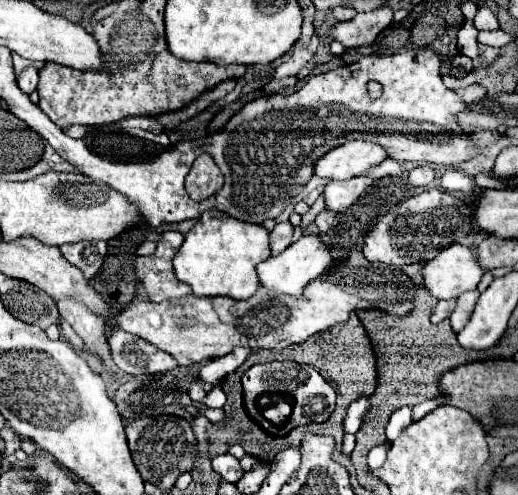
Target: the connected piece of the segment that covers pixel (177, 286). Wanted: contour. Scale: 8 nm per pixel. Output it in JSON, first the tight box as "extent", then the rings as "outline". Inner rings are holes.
{"extent":[137,231,189,303],"outline":[[[165,231],[157,243],[157,251],[149,257],[137,257],[137,279],[143,283],[151,301],[159,303],[163,299],[189,295],[189,285],[181,283],[173,273],[173,257],[183,243],[179,231]]]}

